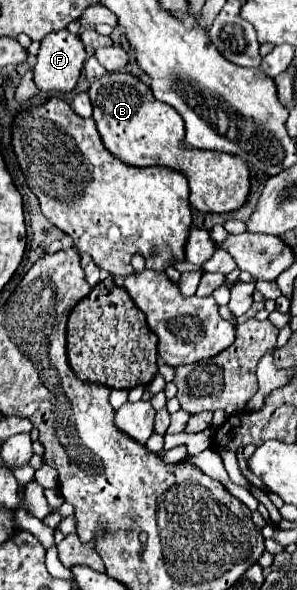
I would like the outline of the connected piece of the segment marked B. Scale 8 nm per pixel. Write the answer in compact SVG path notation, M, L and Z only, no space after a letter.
M107 73L89 87L93 119L105 147L123 163L133 167L163 165L183 173L189 181L189 203L205 213L233 213L241 209L249 195L249 167L245 161L211 151L195 149L185 143L181 115L169 105L157 101L151 89L129 73Z

